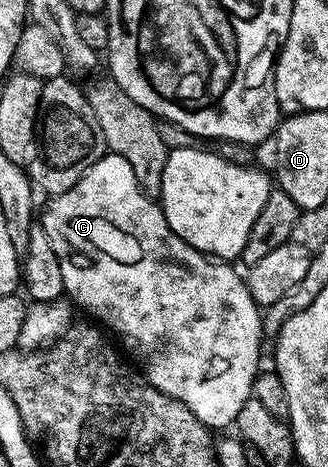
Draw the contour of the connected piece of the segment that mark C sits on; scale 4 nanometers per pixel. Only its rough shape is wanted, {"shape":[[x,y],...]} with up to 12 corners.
{"shape":[[104,152],[41,224],[64,294],[212,431],[261,309]]}

